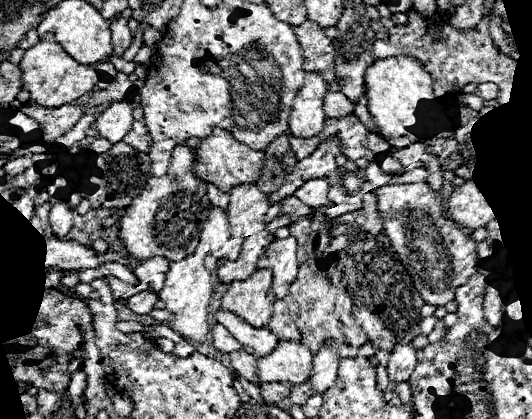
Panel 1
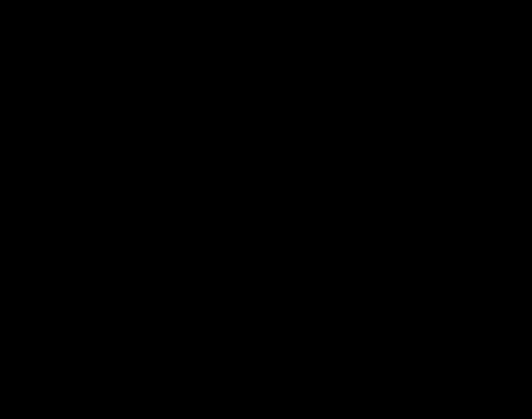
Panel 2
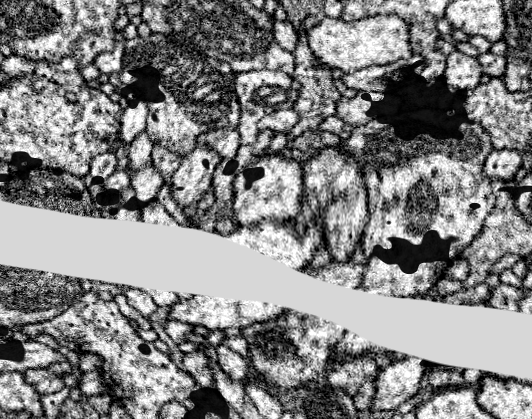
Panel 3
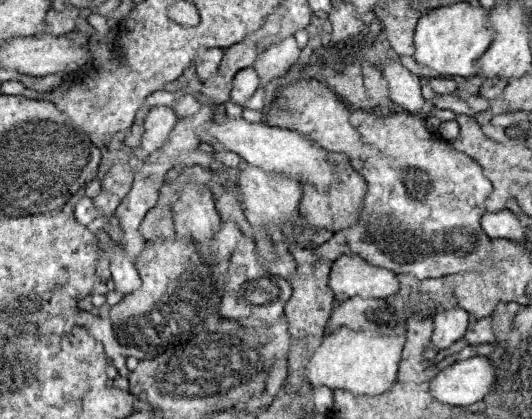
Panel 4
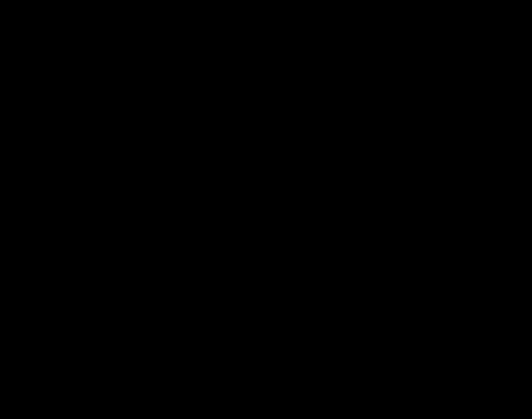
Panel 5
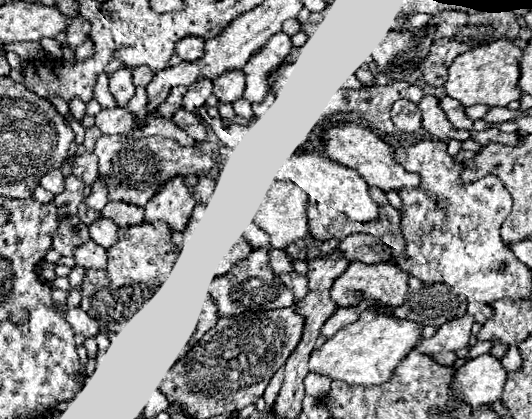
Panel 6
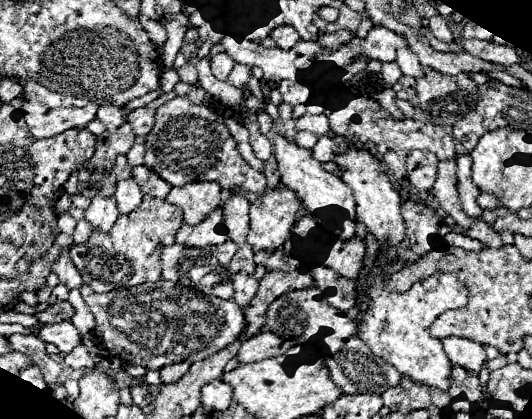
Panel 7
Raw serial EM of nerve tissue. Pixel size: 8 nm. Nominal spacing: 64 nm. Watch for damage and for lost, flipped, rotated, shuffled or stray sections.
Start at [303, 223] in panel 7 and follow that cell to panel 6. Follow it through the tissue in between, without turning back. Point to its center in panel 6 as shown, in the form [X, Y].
[329, 219]

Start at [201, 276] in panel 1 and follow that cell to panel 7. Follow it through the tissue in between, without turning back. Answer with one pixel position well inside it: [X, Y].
[328, 199]

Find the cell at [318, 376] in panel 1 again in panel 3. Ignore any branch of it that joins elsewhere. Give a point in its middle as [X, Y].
[133, 119]

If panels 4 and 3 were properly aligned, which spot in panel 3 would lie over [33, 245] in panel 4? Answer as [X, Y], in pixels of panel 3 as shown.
[52, 137]

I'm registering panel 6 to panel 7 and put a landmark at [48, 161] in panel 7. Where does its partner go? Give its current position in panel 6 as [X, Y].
[16, 247]

